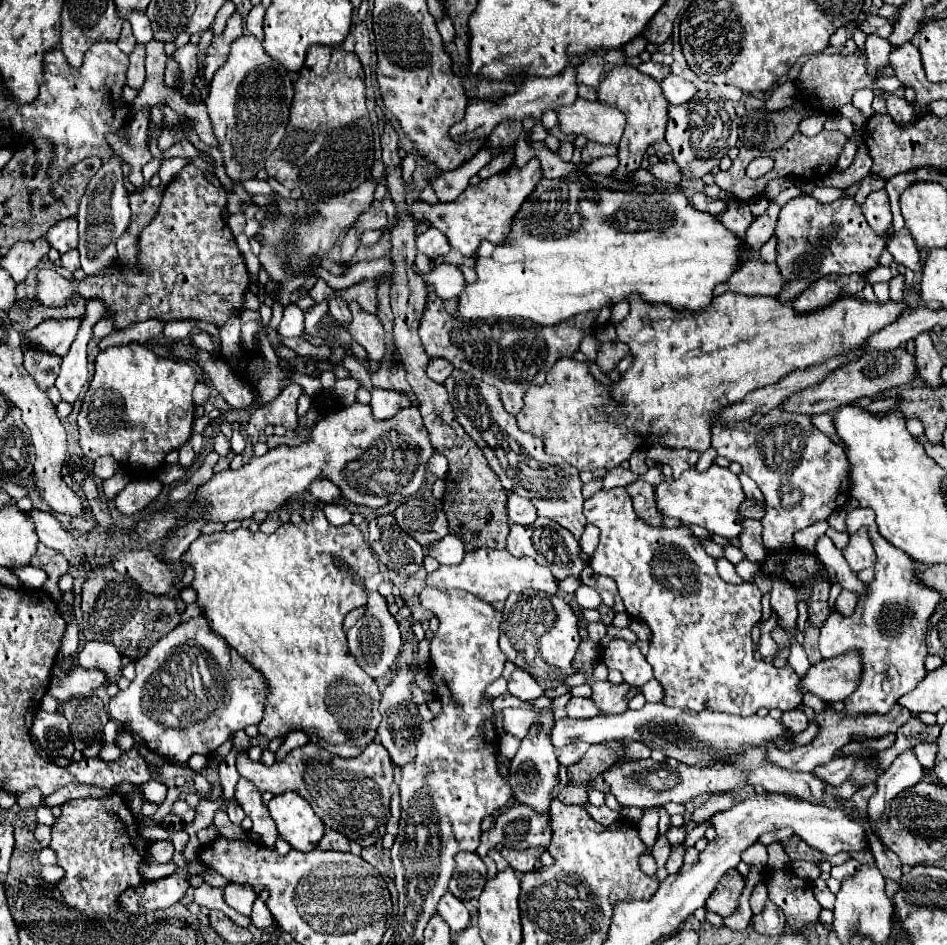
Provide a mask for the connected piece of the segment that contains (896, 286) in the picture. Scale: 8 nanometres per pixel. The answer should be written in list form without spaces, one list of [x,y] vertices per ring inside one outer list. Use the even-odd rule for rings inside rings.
[[[901,274],[889,280],[889,288],[891,288],[891,300],[895,300],[895,302],[903,302],[903,286],[905,286],[905,278],[903,278]]]

